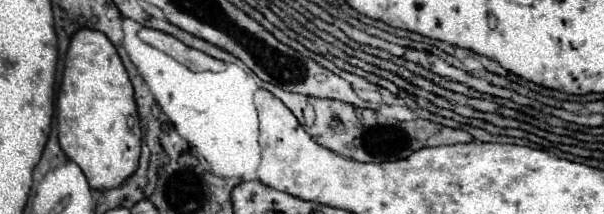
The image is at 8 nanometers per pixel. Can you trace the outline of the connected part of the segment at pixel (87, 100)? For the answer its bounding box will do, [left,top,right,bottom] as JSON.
[57,29,141,191]

